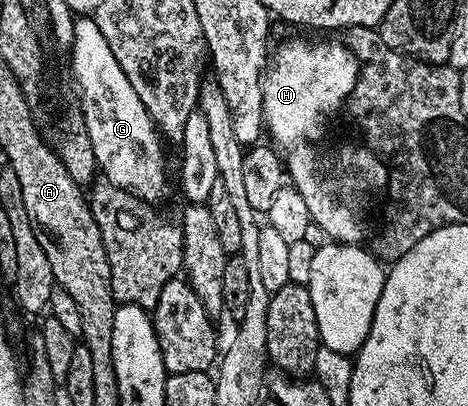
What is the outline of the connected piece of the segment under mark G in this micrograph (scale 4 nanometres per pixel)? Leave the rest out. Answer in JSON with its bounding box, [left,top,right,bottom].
[68,18,166,204]

